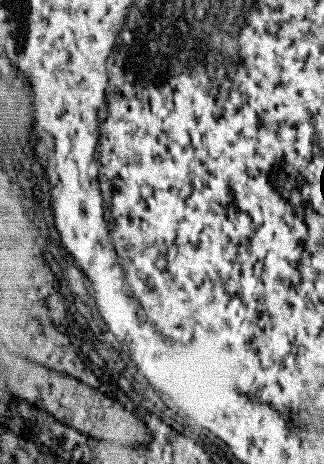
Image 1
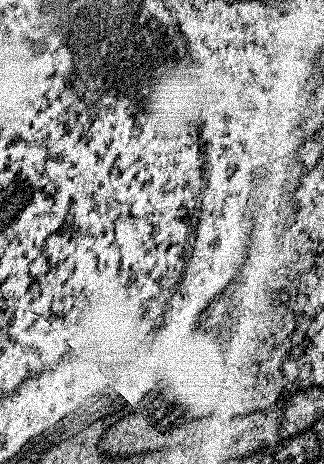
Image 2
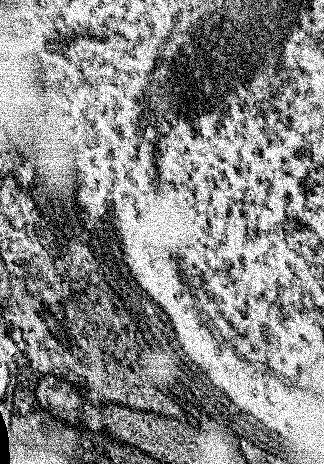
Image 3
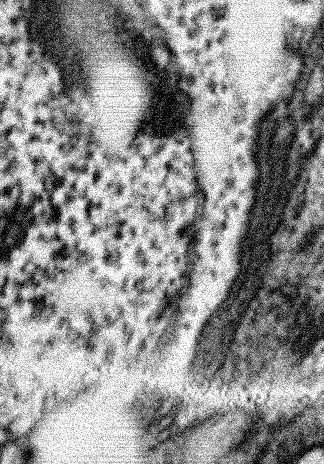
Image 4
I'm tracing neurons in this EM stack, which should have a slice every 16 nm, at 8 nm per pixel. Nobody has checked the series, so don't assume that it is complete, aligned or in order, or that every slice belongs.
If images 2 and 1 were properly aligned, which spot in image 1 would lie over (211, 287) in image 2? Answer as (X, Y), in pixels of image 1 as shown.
(85, 254)

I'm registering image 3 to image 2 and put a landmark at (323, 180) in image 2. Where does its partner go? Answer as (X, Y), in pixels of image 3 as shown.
(11, 204)

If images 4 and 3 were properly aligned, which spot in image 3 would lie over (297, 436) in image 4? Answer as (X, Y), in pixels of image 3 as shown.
(63, 437)

